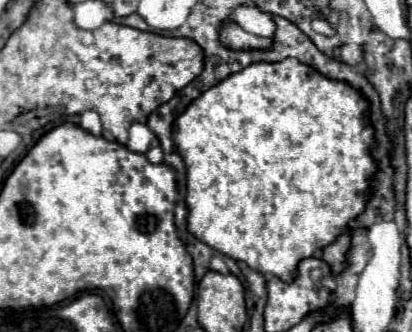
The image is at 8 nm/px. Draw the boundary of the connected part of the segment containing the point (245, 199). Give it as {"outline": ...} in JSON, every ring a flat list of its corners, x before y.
{"outline":[[285,59,281,63,253,63,245,67,243,71,229,75,225,81,207,89,205,93,201,93,173,123,173,139,187,167,185,203,189,209,189,215,187,215,189,233,195,239,213,247,215,251,235,261,243,261,259,273,271,273,283,279,285,283,291,283,297,273,297,263,305,257,313,257,317,249,323,249,325,245,333,243,341,235,341,231,347,229,349,219,355,219,363,211,369,199,369,189,371,189,369,179,375,173,375,161,371,159,369,149,375,145,375,141,373,141,373,129,363,123,363,115,367,111,369,111,367,99,363,99,359,91,355,91,353,87,347,87,347,83,339,83,319,75,319,71,303,65,297,59]]}

